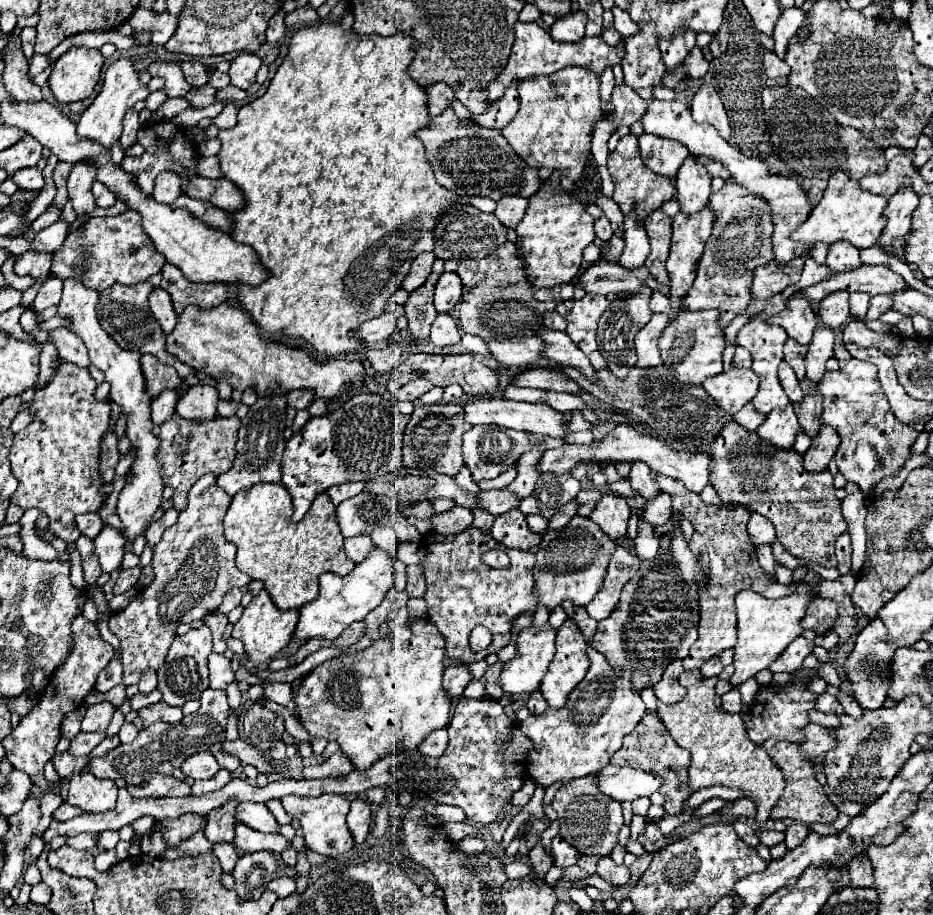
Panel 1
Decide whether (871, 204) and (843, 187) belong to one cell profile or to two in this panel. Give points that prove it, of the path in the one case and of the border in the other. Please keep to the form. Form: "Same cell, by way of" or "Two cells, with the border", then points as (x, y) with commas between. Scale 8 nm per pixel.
Same cell, by way of (855, 204)

